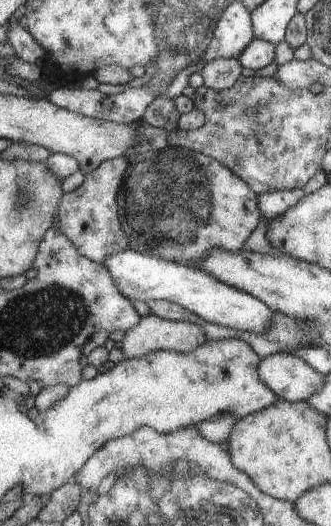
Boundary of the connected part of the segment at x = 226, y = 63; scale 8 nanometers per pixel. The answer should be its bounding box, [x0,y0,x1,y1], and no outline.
[201,58,243,90]

